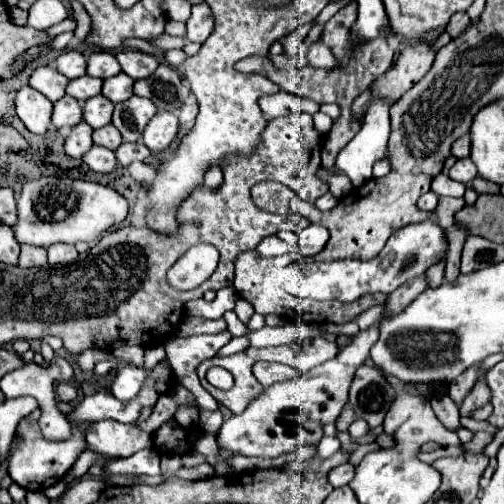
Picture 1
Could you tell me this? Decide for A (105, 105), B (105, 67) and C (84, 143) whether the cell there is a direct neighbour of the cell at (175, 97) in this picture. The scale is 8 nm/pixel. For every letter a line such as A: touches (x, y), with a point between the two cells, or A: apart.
A: apart
B: apart
C: apart

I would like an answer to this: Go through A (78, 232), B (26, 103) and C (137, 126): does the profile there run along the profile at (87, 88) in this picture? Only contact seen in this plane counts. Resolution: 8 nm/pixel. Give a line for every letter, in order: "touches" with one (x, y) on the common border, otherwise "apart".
A: apart
B: apart
C: apart

